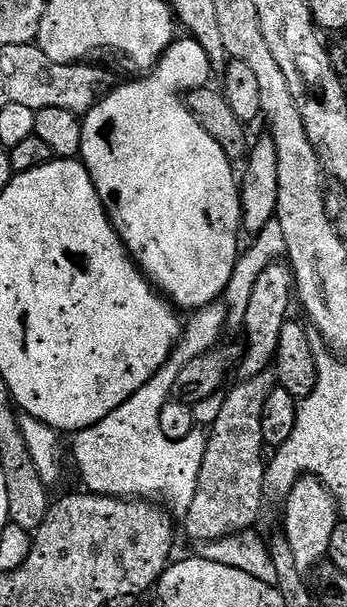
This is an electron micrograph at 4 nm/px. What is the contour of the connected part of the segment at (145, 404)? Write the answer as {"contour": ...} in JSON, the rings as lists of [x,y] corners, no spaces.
{"contour":[[[276,222],[263,226],[263,230],[252,237],[253,245],[249,248],[249,253],[238,255],[237,265],[231,274],[231,282],[225,288],[223,303],[214,302],[196,309],[193,316],[182,327],[181,336],[177,340],[173,352],[167,358],[167,362],[143,386],[143,390],[135,390],[119,410],[111,410],[103,422],[99,422],[90,428],[76,433],[72,437],[73,452],[71,448],[71,460],[77,463],[77,472],[81,475],[81,480],[86,489],[94,496],[120,496],[130,500],[143,500],[146,502],[160,502],[174,517],[183,518],[191,510],[191,501],[195,498],[195,490],[199,486],[199,470],[203,470],[203,454],[207,454],[208,435],[204,431],[196,430],[188,434],[187,438],[172,441],[162,433],[159,426],[160,411],[163,406],[171,400],[170,392],[172,386],[178,380],[186,365],[190,365],[195,358],[206,355],[222,343],[221,335],[225,332],[225,324],[231,331],[240,333],[245,327],[245,311],[247,310],[247,298],[251,294],[251,289],[255,286],[255,278],[267,270],[267,266],[278,263],[285,256],[285,239],[283,238],[283,226]]]}

